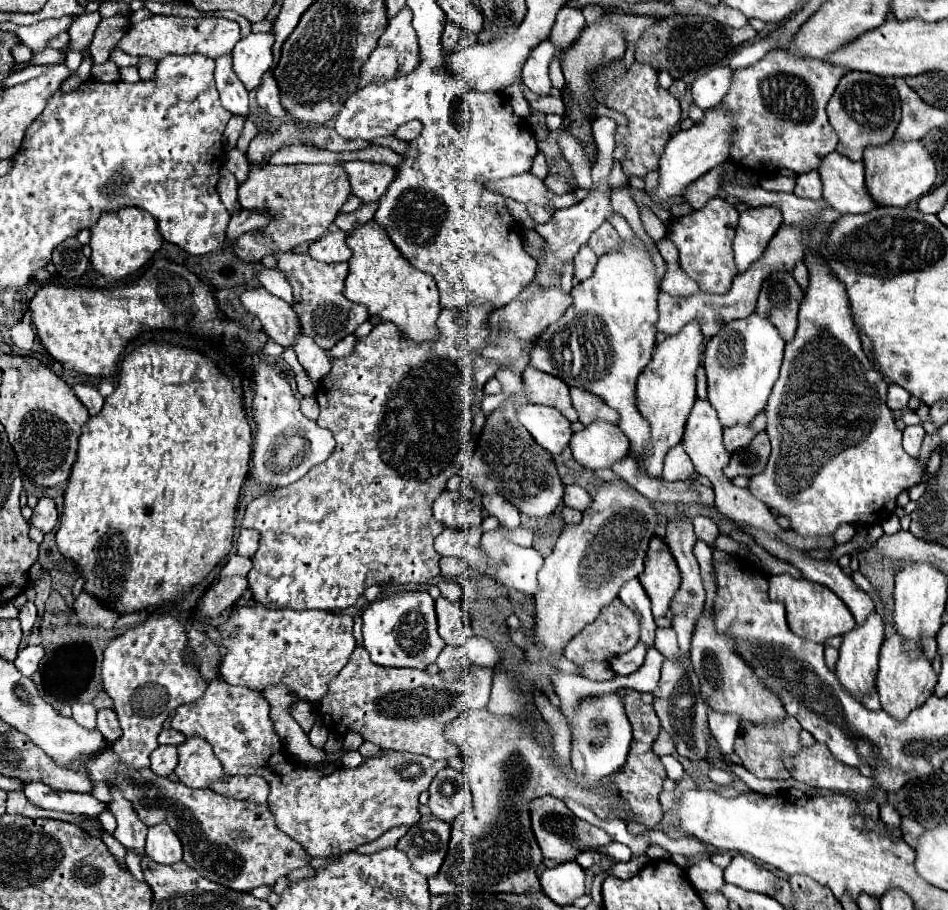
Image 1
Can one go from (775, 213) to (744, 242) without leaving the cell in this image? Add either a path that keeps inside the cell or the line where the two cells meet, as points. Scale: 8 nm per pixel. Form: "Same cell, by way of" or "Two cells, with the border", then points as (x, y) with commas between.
Same cell, by way of (750, 236)

